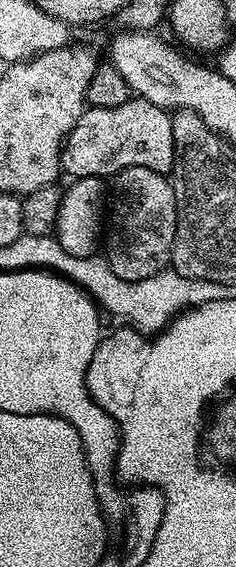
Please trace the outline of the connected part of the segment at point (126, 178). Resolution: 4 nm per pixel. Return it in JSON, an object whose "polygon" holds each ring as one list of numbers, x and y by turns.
{"polygon":[[142,167,123,169,118,175,112,176,103,258,115,277,134,283,166,270,173,258,176,228,175,193,172,182,166,176]]}

